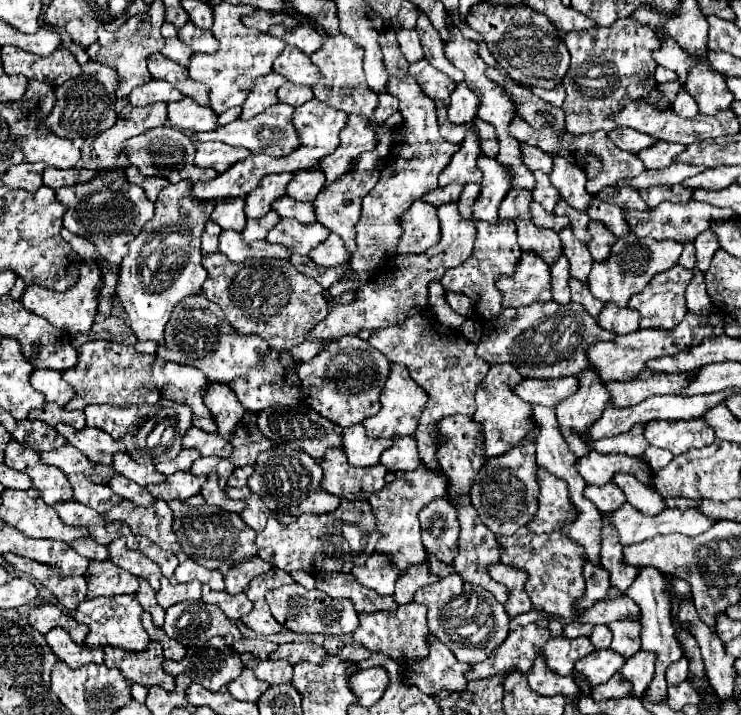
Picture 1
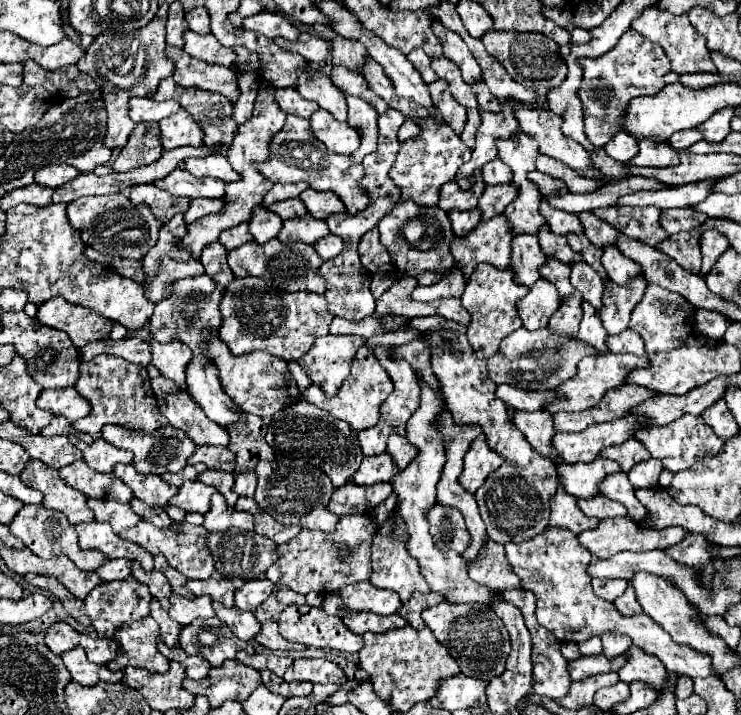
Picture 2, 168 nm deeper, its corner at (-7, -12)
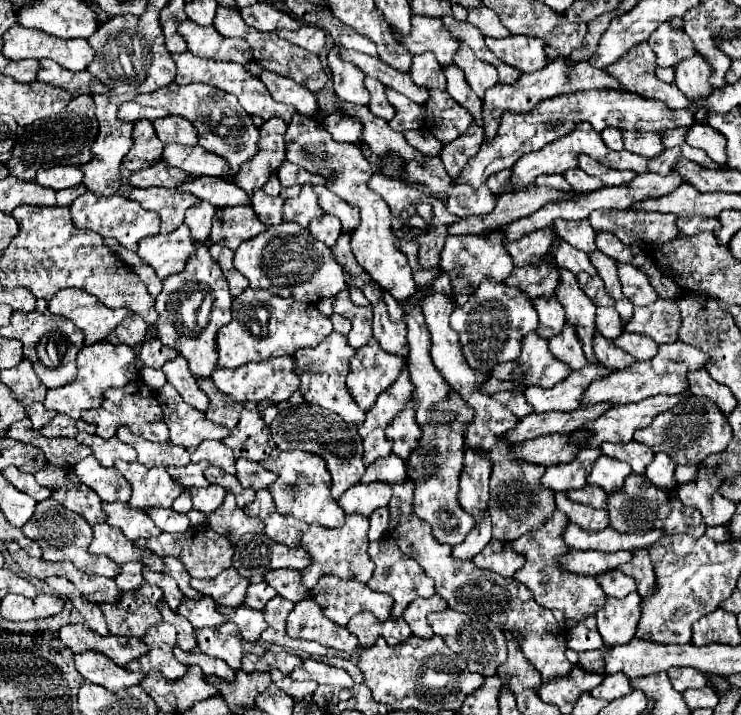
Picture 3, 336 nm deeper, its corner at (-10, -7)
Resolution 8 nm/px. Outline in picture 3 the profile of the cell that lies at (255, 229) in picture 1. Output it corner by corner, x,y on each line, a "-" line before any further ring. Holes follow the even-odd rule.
262,189
254,191
254,195
252,195
252,207
254,207
258,219
262,219
262,223
266,223
266,225
282,223
282,203
284,203
284,199
280,195
268,197

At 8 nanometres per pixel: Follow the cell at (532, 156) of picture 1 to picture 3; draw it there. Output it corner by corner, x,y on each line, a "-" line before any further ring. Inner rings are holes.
540,175
540,177
536,179
536,185
548,185
548,187
562,189
562,191
570,191
570,189
572,189
562,175

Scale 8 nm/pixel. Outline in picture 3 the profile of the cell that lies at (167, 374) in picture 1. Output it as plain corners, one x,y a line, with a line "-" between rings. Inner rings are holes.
166,383
156,393
156,399
170,429
170,443
180,447
198,447
206,439
226,439
228,429
224,425
208,421
202,411
194,411
194,407
190,407
170,383

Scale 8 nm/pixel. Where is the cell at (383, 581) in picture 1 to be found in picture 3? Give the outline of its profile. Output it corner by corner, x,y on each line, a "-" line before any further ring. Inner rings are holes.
324,577
318,581
318,585
310,591
312,599
324,609
328,619
334,619
338,625
346,627
350,617
360,613
360,611
372,611
378,619
386,619
390,617
390,607
394,605
390,595
382,595
382,593
374,593
368,585
358,583
358,581
346,581
346,579
338,579
338,577

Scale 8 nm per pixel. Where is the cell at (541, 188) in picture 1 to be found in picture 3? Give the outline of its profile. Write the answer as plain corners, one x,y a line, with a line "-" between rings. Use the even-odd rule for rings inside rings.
588,219
582,221
558,221
554,223
554,229
558,231
558,235
562,235
564,241
568,241
572,247
580,249
580,251
594,251
596,243
594,243
594,235
596,231
590,227

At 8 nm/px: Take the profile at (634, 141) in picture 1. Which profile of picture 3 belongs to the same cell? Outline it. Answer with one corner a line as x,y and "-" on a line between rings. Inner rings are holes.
608,127
608,129
602,131
600,135
602,135
606,147
610,147
610,149
614,149
614,151
622,151
622,149
624,149
622,131
618,131
618,129
614,129
614,127

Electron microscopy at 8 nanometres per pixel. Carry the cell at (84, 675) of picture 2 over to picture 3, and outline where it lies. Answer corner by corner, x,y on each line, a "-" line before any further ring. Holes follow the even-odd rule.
84,651
82,655
74,655
74,663
86,681
102,685
108,691
120,691
124,687
140,683
144,677
144,673
126,671
124,667
110,663
106,655
98,655
94,651

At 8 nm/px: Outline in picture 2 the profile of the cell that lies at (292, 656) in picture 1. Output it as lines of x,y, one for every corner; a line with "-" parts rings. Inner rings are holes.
311,658
311,660
295,660
293,666
287,668
285,676
287,682
311,682
311,684
345,684
347,676
345,672
323,658

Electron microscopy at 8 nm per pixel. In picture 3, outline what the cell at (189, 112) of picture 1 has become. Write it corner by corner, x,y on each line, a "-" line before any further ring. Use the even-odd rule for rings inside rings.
166,115
162,119
154,121
154,129
158,133
158,139
166,143
180,143
180,145
196,145
198,133
194,131
194,125
188,119
182,119
180,115

